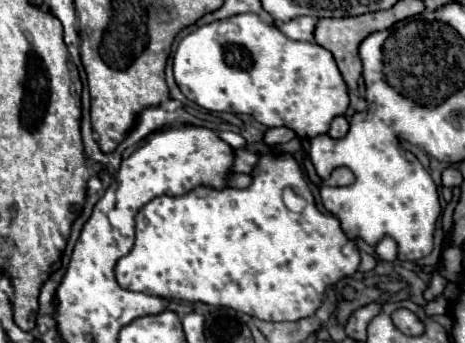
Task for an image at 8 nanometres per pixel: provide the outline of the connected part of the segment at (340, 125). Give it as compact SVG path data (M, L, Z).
M335 117L331 123L331 129L329 129L329 137L341 139L347 135L347 131L349 131L349 121L345 117Z

